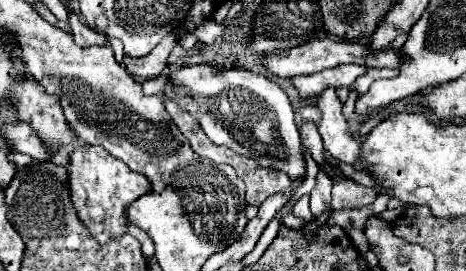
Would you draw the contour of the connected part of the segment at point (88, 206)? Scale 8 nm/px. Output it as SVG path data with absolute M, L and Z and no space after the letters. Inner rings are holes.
M80 146L70 154L70 186L72 186L72 202L90 230L90 234L100 242L106 244L110 240L116 240L126 234L128 218L126 208L138 200L140 196L148 194L152 190L148 178L144 174L132 172L124 162L118 158L112 158L104 148L100 146Z

